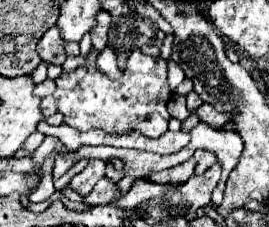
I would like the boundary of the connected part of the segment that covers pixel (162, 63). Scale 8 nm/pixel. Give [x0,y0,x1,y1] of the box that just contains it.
[54,49,172,138]

